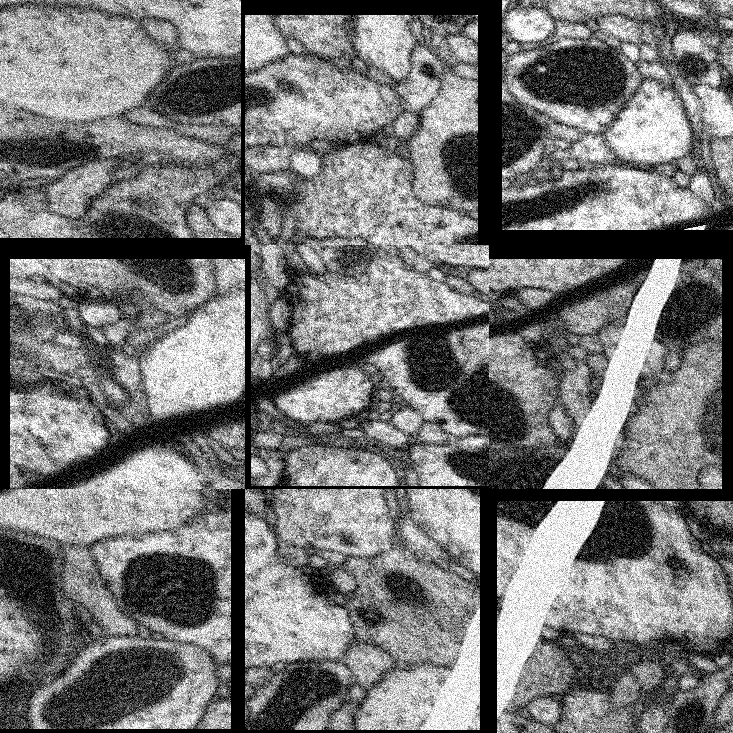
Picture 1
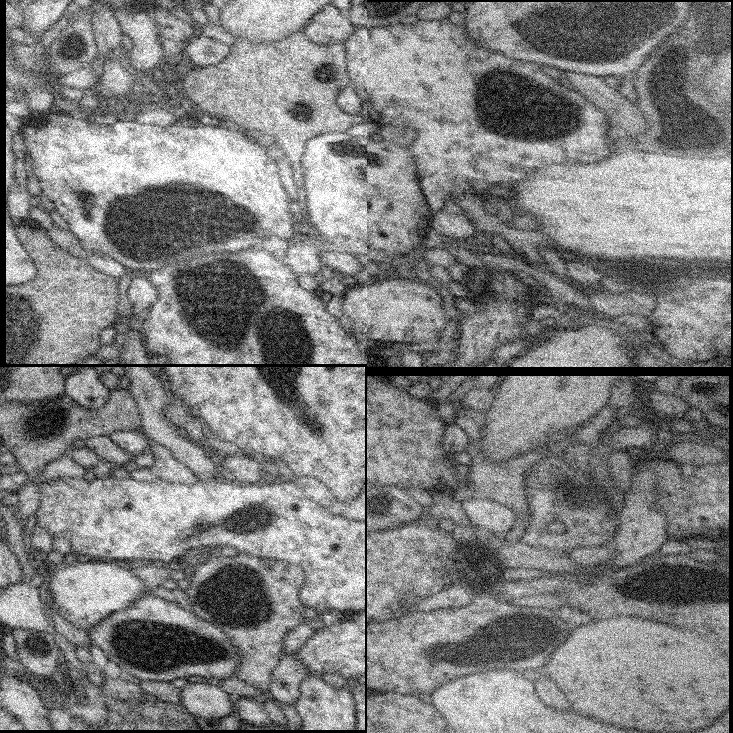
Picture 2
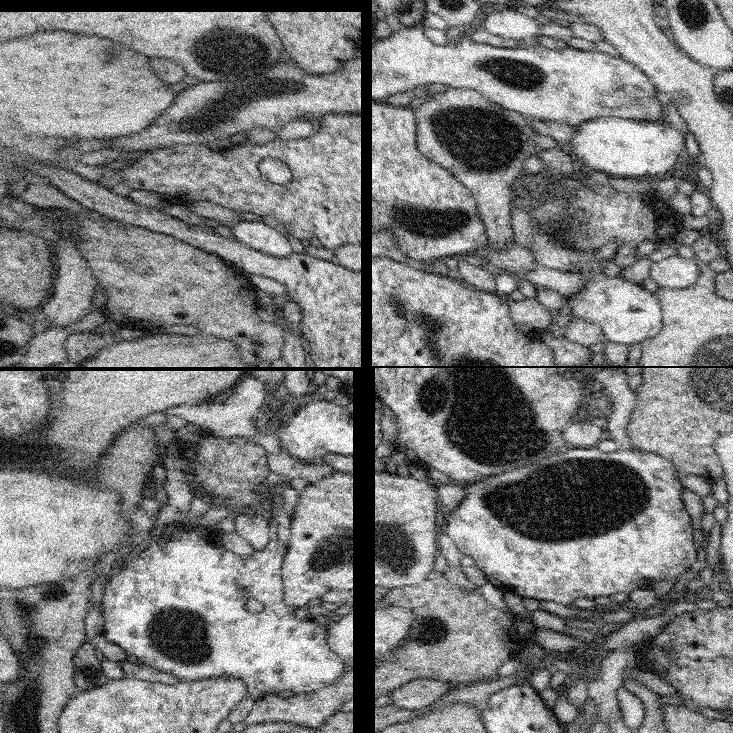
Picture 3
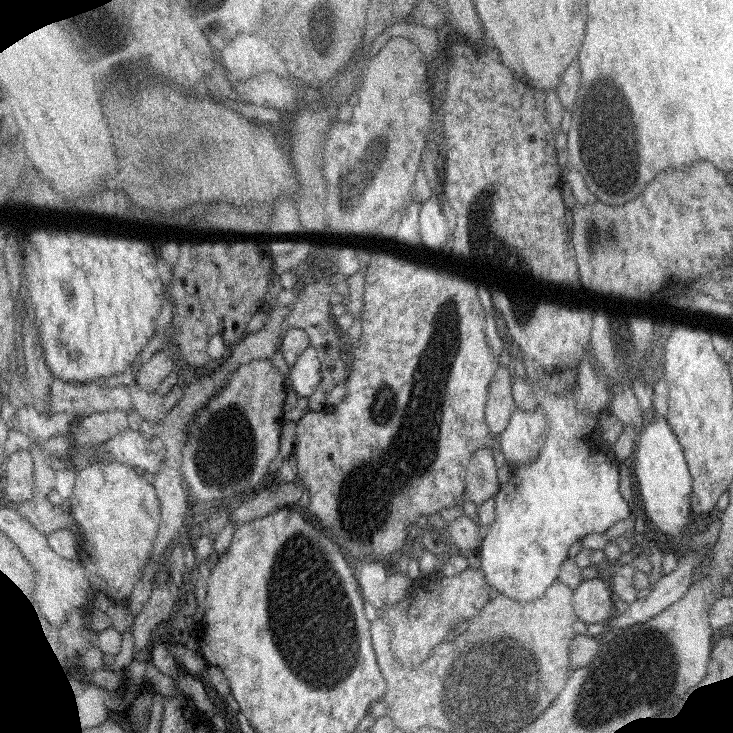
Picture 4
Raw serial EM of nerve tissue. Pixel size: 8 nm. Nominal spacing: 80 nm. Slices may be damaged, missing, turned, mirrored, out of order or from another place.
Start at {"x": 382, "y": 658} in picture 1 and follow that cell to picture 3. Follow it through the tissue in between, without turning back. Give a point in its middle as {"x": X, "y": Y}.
{"x": 417, "y": 695}

